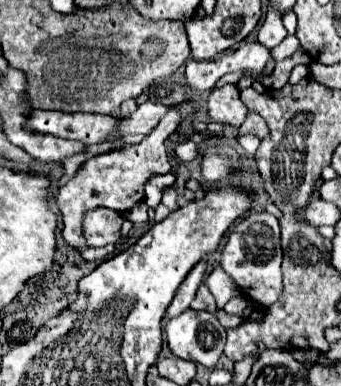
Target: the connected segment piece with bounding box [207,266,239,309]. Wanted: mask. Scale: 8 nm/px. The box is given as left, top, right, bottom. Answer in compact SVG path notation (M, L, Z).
M217 266L217 268L209 274L207 286L209 286L211 294L213 294L215 300L217 300L217 309L223 308L229 298L233 298L235 294L239 294L237 284L233 282L233 278L229 278L229 276L225 274L225 270L223 270L221 266Z

